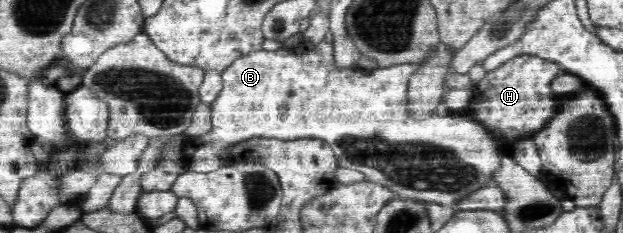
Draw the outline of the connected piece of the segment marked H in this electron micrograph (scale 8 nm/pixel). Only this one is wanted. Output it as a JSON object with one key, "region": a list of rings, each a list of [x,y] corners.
{"region":[[[534,55],[517,56],[476,84],[468,106],[470,113],[509,148],[521,138],[534,136],[551,119],[558,98],[550,83],[562,72],[562,66],[554,61]]]}

